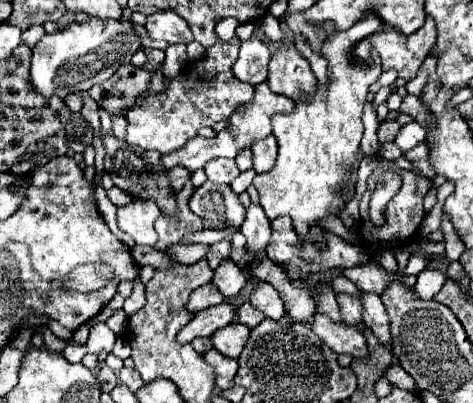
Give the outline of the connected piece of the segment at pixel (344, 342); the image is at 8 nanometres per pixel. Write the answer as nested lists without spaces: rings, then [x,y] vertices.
[[[316,312],[314,320],[312,320],[312,330],[336,354],[350,354],[356,358],[362,358],[368,354],[366,338],[356,326],[336,324],[328,316]]]

